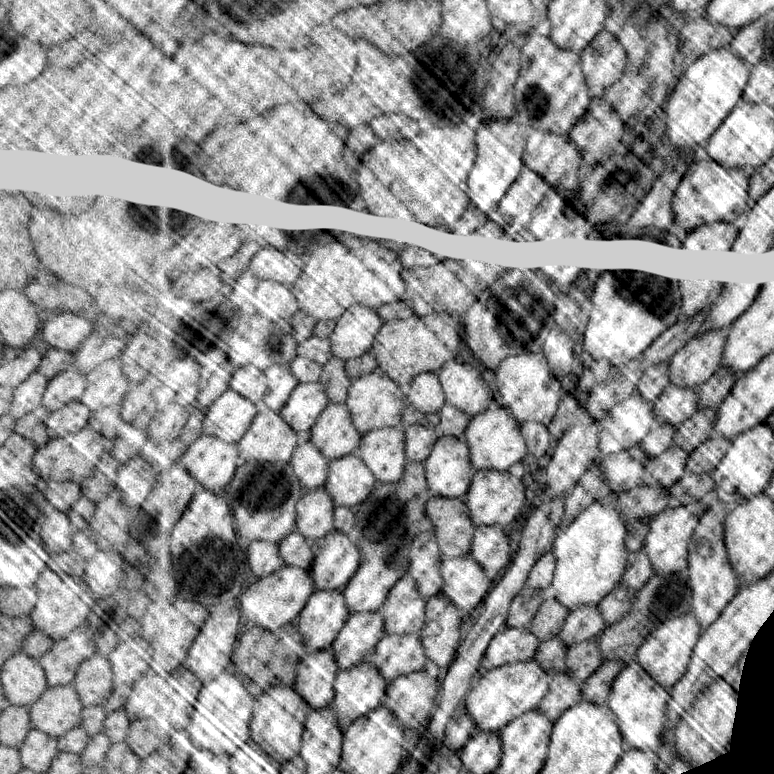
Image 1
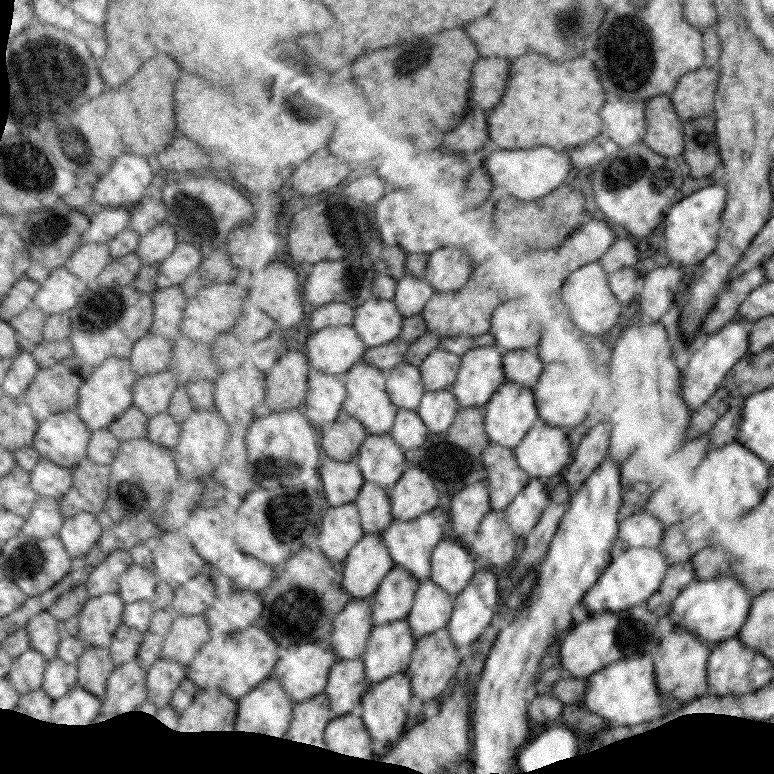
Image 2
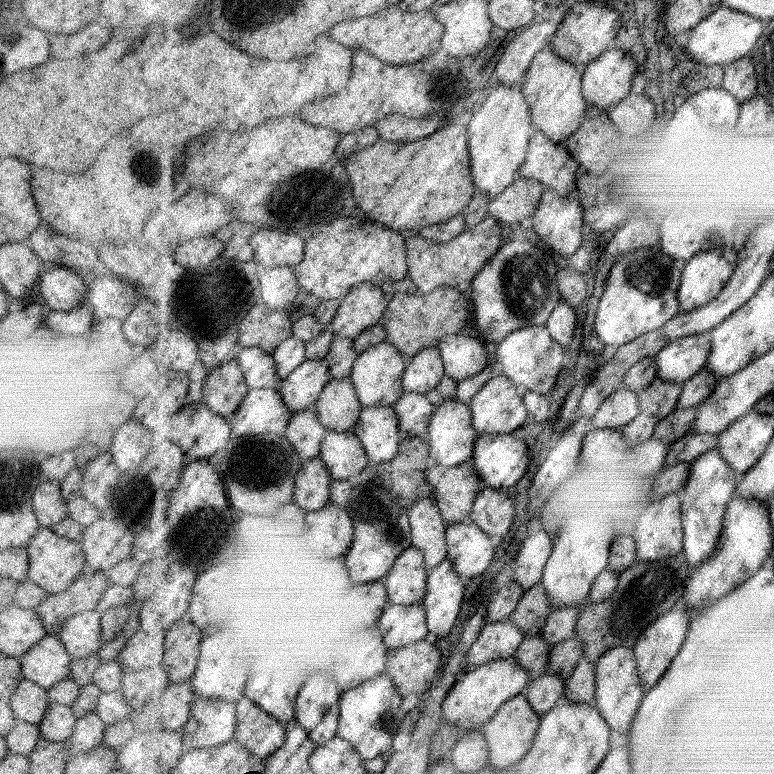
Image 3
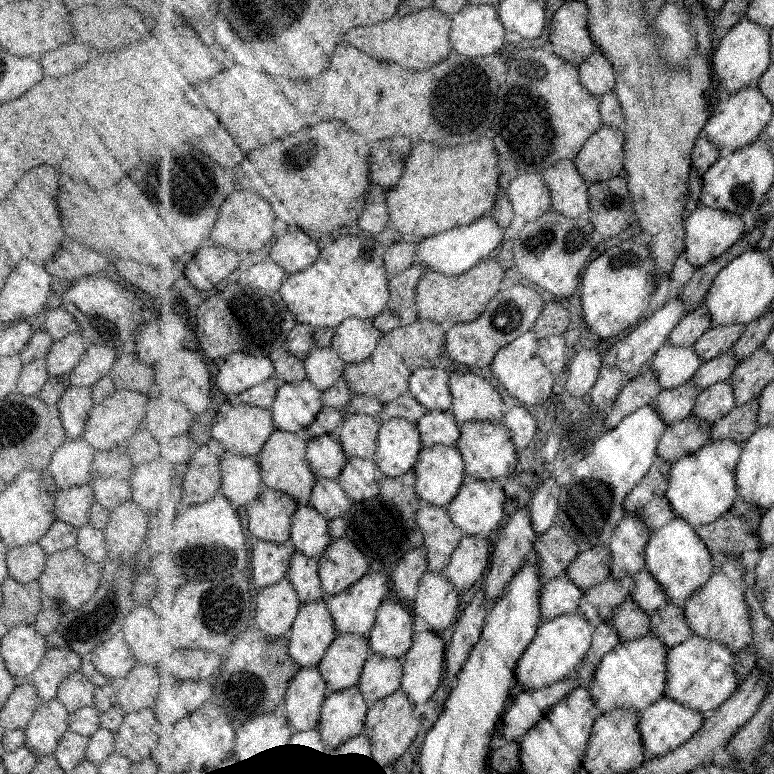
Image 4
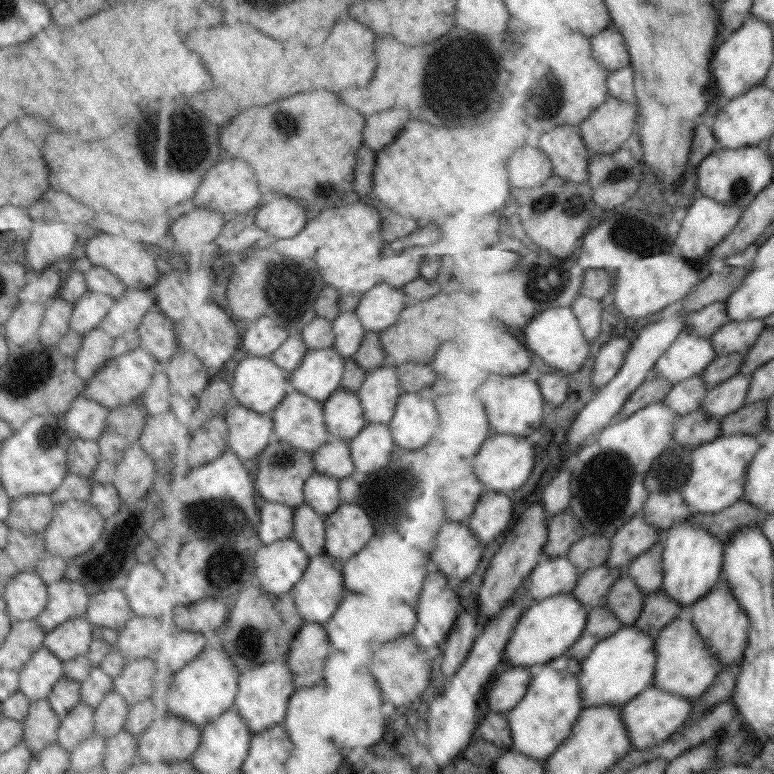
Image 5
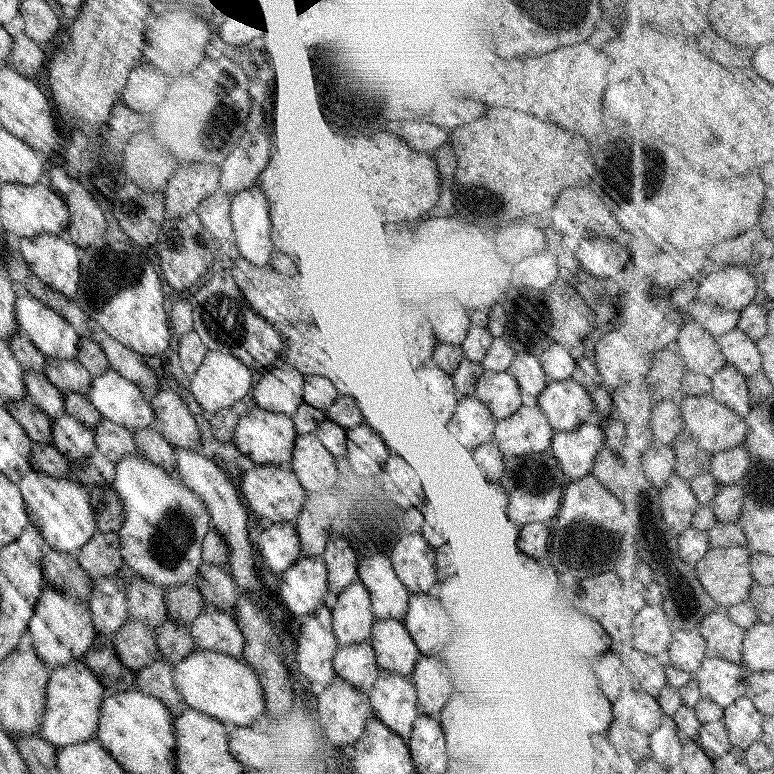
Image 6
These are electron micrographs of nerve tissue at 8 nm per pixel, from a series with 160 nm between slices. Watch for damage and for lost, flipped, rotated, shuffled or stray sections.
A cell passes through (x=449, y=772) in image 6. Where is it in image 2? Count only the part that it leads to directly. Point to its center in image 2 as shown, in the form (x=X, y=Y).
(x=308, y=737)

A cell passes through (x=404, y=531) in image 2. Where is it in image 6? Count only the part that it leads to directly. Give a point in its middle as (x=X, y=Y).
(x=388, y=600)

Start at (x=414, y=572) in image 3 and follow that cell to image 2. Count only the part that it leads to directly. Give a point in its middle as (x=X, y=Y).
(x=453, y=565)

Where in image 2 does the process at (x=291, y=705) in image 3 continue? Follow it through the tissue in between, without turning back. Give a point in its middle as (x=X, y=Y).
(x=304, y=670)

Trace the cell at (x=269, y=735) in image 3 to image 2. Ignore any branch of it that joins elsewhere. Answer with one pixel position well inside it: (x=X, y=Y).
(x=265, y=717)

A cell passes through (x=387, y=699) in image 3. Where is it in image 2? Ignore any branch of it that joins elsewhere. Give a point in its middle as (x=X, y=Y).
(x=386, y=706)

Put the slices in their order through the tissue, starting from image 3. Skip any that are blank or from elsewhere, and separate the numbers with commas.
3, 1, 6, 5, 4, 2

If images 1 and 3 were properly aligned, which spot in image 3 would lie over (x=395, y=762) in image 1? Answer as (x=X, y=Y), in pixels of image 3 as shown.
(x=384, y=743)

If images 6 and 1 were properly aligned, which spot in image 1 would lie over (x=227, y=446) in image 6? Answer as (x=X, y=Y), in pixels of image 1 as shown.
(x=530, y=463)

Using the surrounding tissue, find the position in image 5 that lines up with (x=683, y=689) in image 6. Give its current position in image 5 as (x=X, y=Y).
(x=102, y=646)

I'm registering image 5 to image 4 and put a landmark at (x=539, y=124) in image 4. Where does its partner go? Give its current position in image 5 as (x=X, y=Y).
(x=545, y=91)

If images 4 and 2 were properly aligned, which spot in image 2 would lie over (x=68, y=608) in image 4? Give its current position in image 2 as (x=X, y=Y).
(x=134, y=500)

